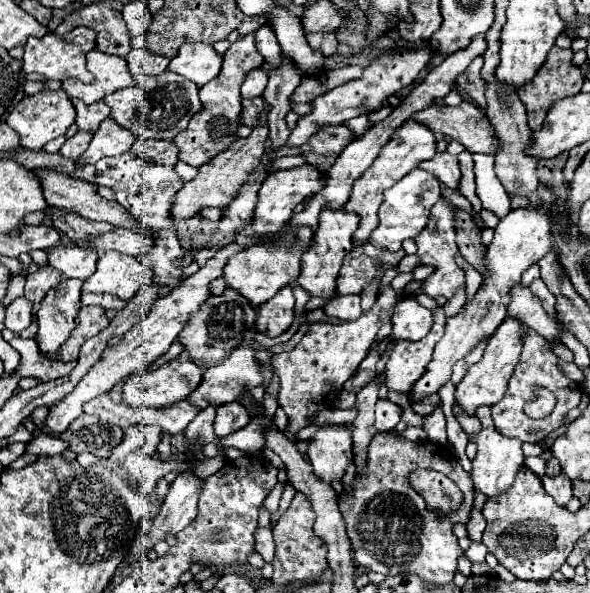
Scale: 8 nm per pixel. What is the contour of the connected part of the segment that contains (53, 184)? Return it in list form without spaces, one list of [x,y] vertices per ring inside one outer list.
[[[41,171],[37,173],[39,179],[41,179],[41,185],[43,185],[43,195],[45,195],[45,201],[49,207],[59,207],[59,209],[69,209],[69,211],[75,211],[79,213],[81,217],[87,217],[87,219],[93,219],[93,221],[107,221],[111,223],[113,227],[117,229],[131,229],[135,233],[141,233],[145,235],[147,233],[147,227],[131,217],[127,213],[127,209],[123,209],[117,201],[107,201],[103,199],[99,193],[97,193],[97,187],[91,185],[91,183],[85,183],[85,181],[79,181],[79,179],[71,179],[71,177],[63,177],[61,173],[51,173],[51,171]]]

